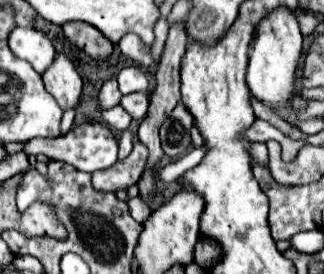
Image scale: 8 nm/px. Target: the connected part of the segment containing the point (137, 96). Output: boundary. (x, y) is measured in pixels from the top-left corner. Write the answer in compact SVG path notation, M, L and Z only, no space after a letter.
M130 93L130 95L122 97L120 105L132 115L132 119L142 121L146 117L146 113L148 113L150 101L148 101L148 97L144 97L144 93Z

